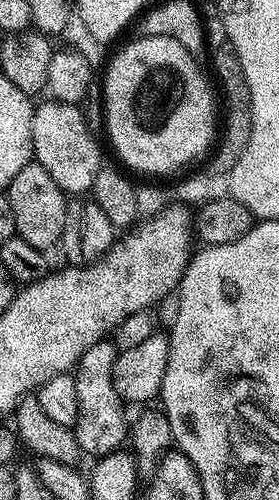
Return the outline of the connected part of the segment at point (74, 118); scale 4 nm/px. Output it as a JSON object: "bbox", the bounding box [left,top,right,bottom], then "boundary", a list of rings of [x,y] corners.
{"bbox":[30,99,104,198],"boundary":[[[47,99],[46,104],[38,104],[34,109],[34,117],[30,119],[32,126],[32,146],[34,147],[34,160],[52,174],[52,182],[60,186],[60,190],[71,197],[78,198],[89,193],[96,182],[96,174],[104,166],[102,152],[98,149],[98,140],[90,133],[90,124],[86,121],[83,110],[76,104],[62,104],[59,100]]]}

